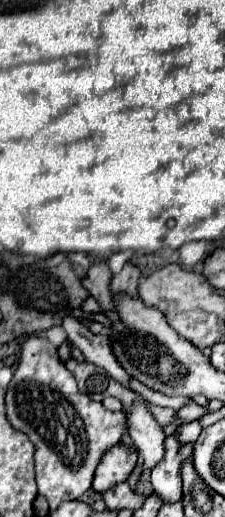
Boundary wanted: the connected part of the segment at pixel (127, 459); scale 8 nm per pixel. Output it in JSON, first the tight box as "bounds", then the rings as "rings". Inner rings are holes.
{"bounds":[93,444,137,492],"rings":[[[123,444],[111,446],[107,450],[107,454],[103,454],[103,458],[99,460],[99,466],[97,466],[95,478],[93,478],[93,490],[105,492],[113,484],[125,482],[129,478],[131,470],[135,468],[135,462],[137,462],[135,448],[127,448]]]}

